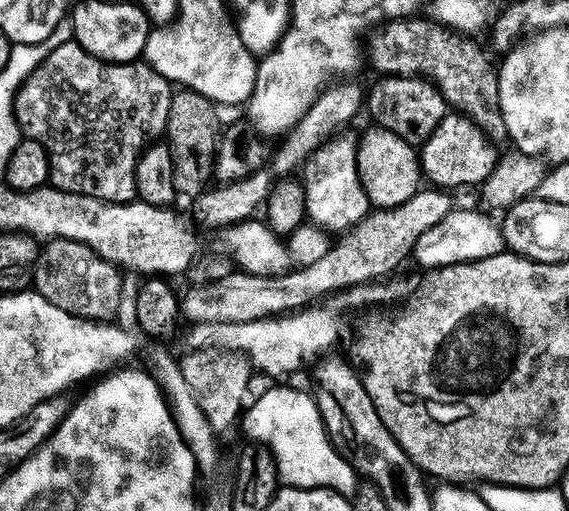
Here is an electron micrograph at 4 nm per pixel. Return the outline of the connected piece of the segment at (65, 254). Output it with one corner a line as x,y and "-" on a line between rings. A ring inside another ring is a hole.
53,238
32,266
33,289
57,309
81,320
112,322
121,303
122,272
92,248
70,239

